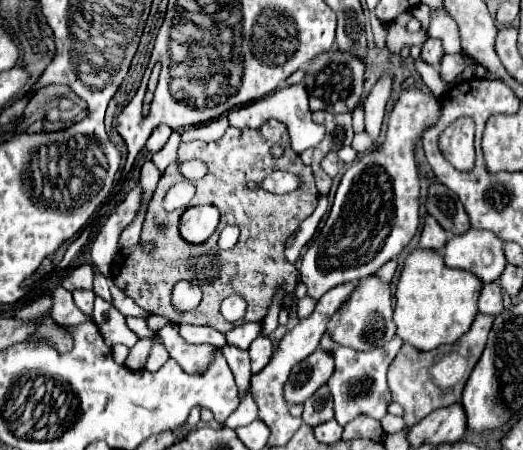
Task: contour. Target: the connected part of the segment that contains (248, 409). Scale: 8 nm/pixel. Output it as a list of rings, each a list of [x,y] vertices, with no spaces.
[[[250,387],[246,391],[246,401],[240,403],[240,407],[230,415],[230,419],[226,419],[226,427],[230,429],[236,429],[236,427],[242,427],[242,425],[248,425],[252,423],[254,419],[258,419],[258,407],[252,399],[252,393],[250,393]]]

